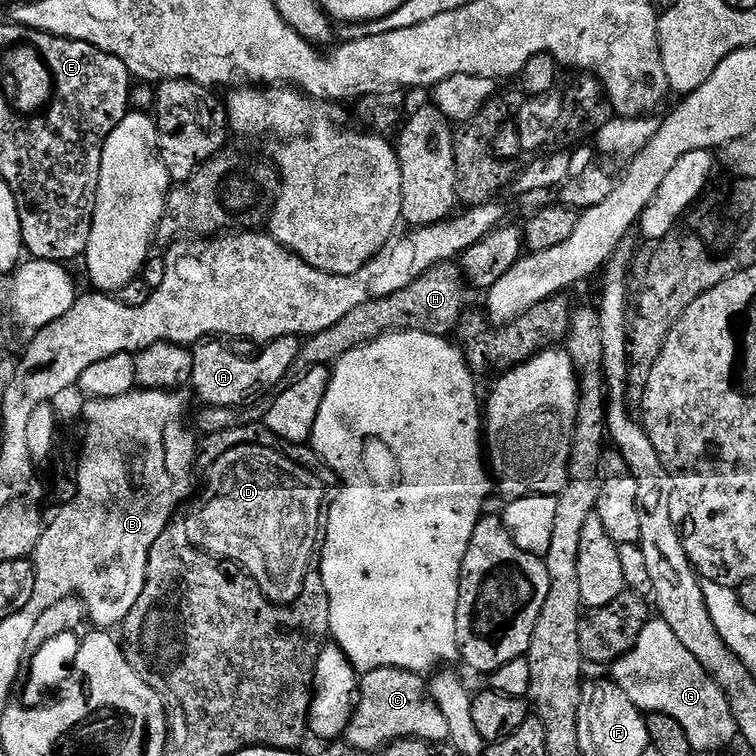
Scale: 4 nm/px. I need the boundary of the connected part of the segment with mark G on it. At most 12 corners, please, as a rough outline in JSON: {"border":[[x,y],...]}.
{"border":[[659,618],[610,668],[645,714],[693,753],[738,740],[716,679]]}

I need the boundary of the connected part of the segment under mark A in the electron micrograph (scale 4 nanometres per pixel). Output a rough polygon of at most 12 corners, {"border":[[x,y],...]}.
{"border":[[283,336],[247,360],[216,338],[192,348],[191,391],[239,409],[285,383],[301,341]]}

